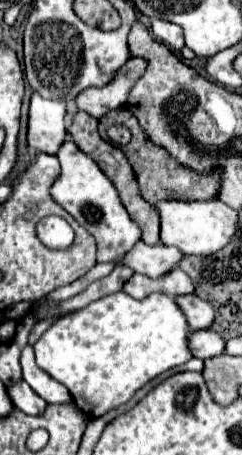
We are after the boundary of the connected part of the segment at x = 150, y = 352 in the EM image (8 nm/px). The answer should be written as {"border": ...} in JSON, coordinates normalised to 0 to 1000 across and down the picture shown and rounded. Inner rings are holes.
{"border":[[[483,642],[252,699],[161,743],[136,765],[153,804],[293,862],[302,884],[351,914],[409,919],[450,901],[533,884],[550,866],[640,826],[789,791],[798,778],[773,760],[781,730],[773,699],[723,655],[690,646],[624,646],[591,659],[558,659],[517,642]]]}

